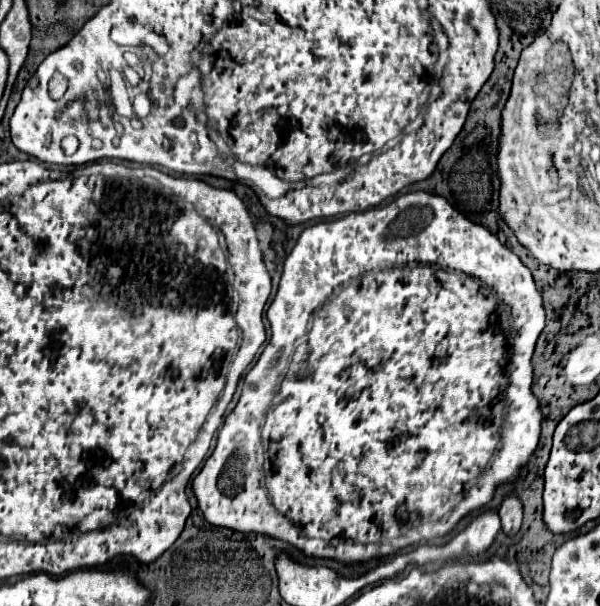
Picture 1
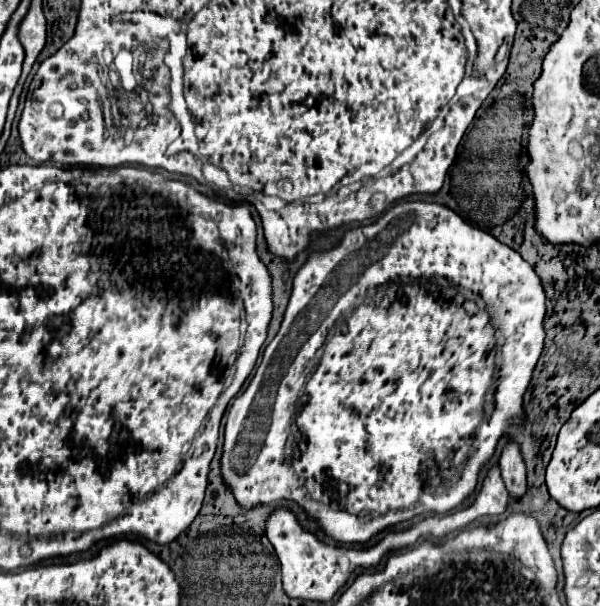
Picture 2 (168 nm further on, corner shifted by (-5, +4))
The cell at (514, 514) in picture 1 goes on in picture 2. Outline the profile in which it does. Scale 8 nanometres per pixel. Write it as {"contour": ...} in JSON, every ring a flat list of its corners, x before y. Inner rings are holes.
{"contour":[[508,441,500,455,500,469,502,479,506,483,506,489,512,497,522,497,526,493,526,467,520,453,520,445,514,441]]}

